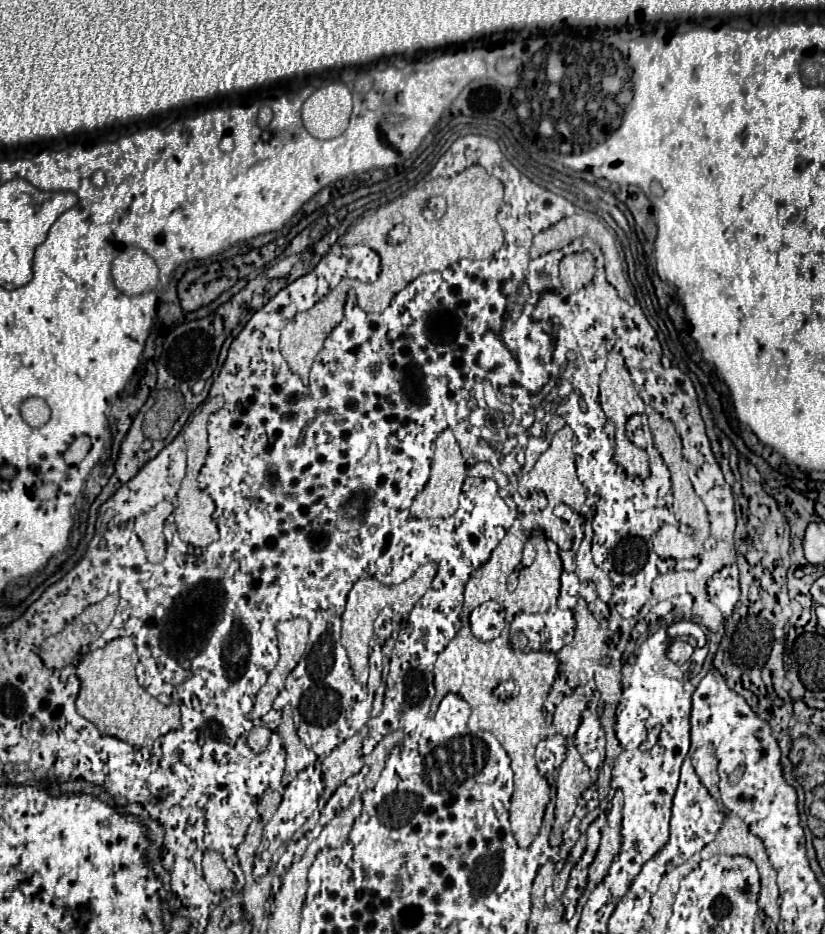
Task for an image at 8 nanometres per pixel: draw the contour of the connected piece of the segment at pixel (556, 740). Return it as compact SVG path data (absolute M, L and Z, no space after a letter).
M553 735L546 738L546 749L549 751L548 759L543 762L545 769L538 769L542 772L555 773L566 757L567 748L565 738L560 735Z

